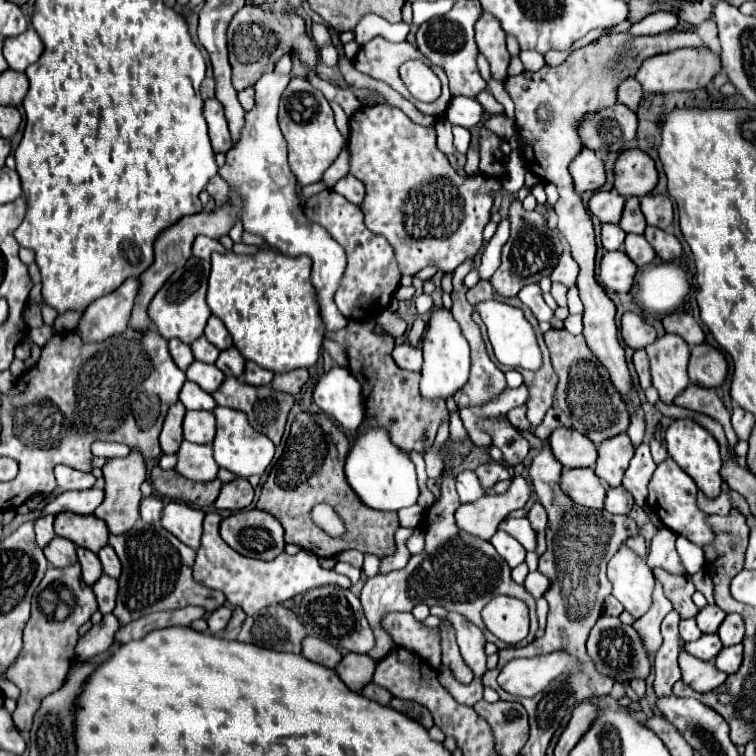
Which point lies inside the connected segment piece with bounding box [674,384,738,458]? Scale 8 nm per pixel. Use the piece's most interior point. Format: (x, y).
(694, 398)

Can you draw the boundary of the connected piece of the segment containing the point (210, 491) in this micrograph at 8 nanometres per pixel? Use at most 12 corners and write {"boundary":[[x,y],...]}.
{"boundary":[[152,468],[150,480],[160,496],[202,510],[216,502],[218,478],[196,482],[176,470]]}

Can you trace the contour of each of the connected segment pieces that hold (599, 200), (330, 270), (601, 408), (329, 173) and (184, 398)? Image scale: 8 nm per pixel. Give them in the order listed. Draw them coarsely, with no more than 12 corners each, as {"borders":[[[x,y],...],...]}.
{"borders":[[[594,192],[590,212],[604,222],[618,222],[624,198],[616,192]],[[290,76],[254,84],[256,104],[218,174],[240,192],[246,232],[314,262],[326,332],[346,254],[304,216],[276,120]],[[568,330],[544,342],[558,376],[554,402],[532,428],[508,420],[546,440],[574,428],[594,446],[626,432],[626,402],[606,368]],[[348,150],[324,172],[324,182],[332,188],[348,174]],[[186,382],[180,402],[186,410],[214,410],[214,398]]]}

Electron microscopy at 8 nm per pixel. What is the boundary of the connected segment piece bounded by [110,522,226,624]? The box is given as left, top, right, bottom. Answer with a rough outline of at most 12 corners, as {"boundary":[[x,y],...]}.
{"boundary":[[138,522],[110,546],[124,568],[114,616],[128,624],[188,604],[220,590],[192,578],[196,552]]}

